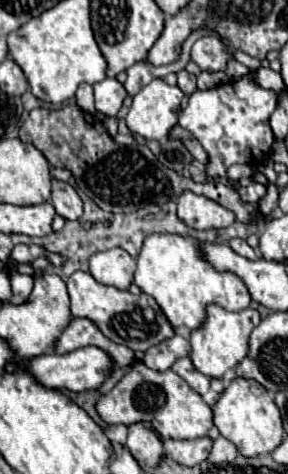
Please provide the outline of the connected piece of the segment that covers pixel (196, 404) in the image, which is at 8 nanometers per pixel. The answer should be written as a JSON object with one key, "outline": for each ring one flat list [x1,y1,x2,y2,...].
{"outline":[[136,362,134,368,98,402,98,414,108,424,134,424,134,422,152,422,152,428,162,438,202,438,208,434,212,424,212,410,178,374,172,370,154,372,146,364]]}

